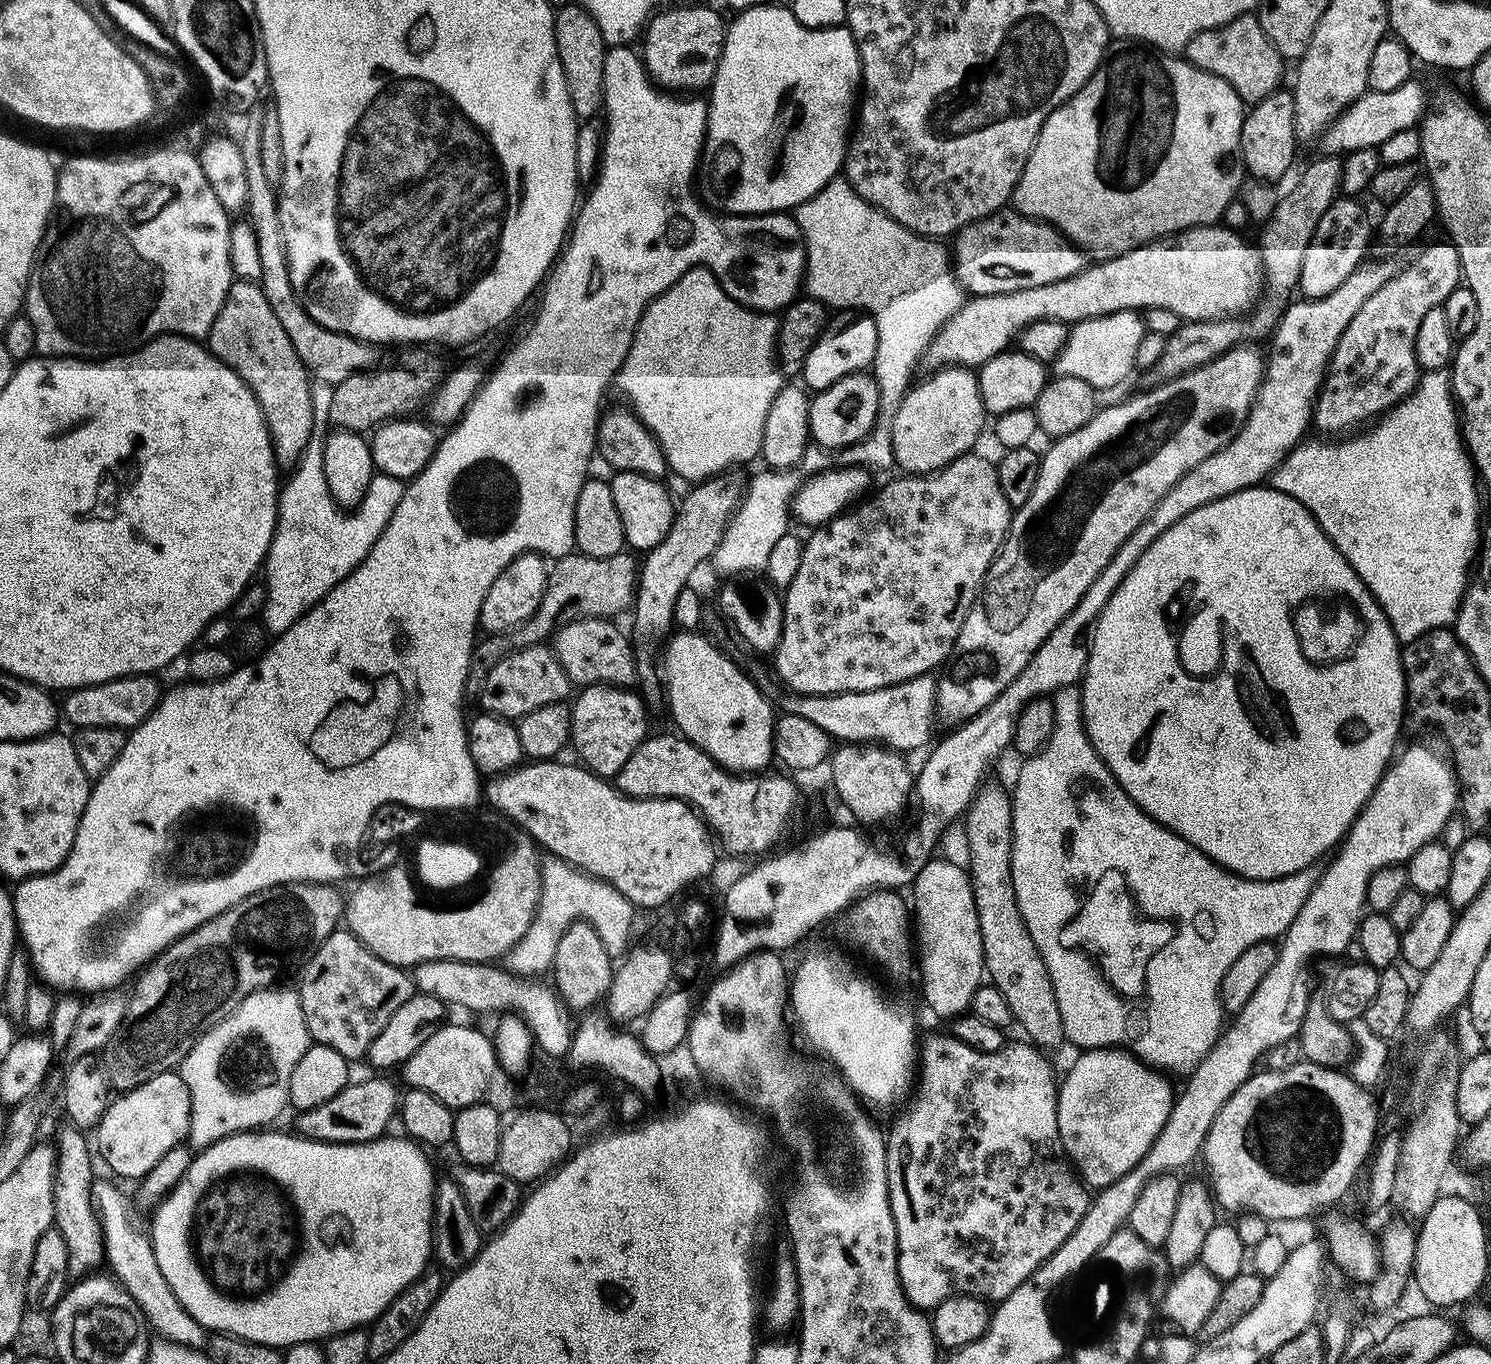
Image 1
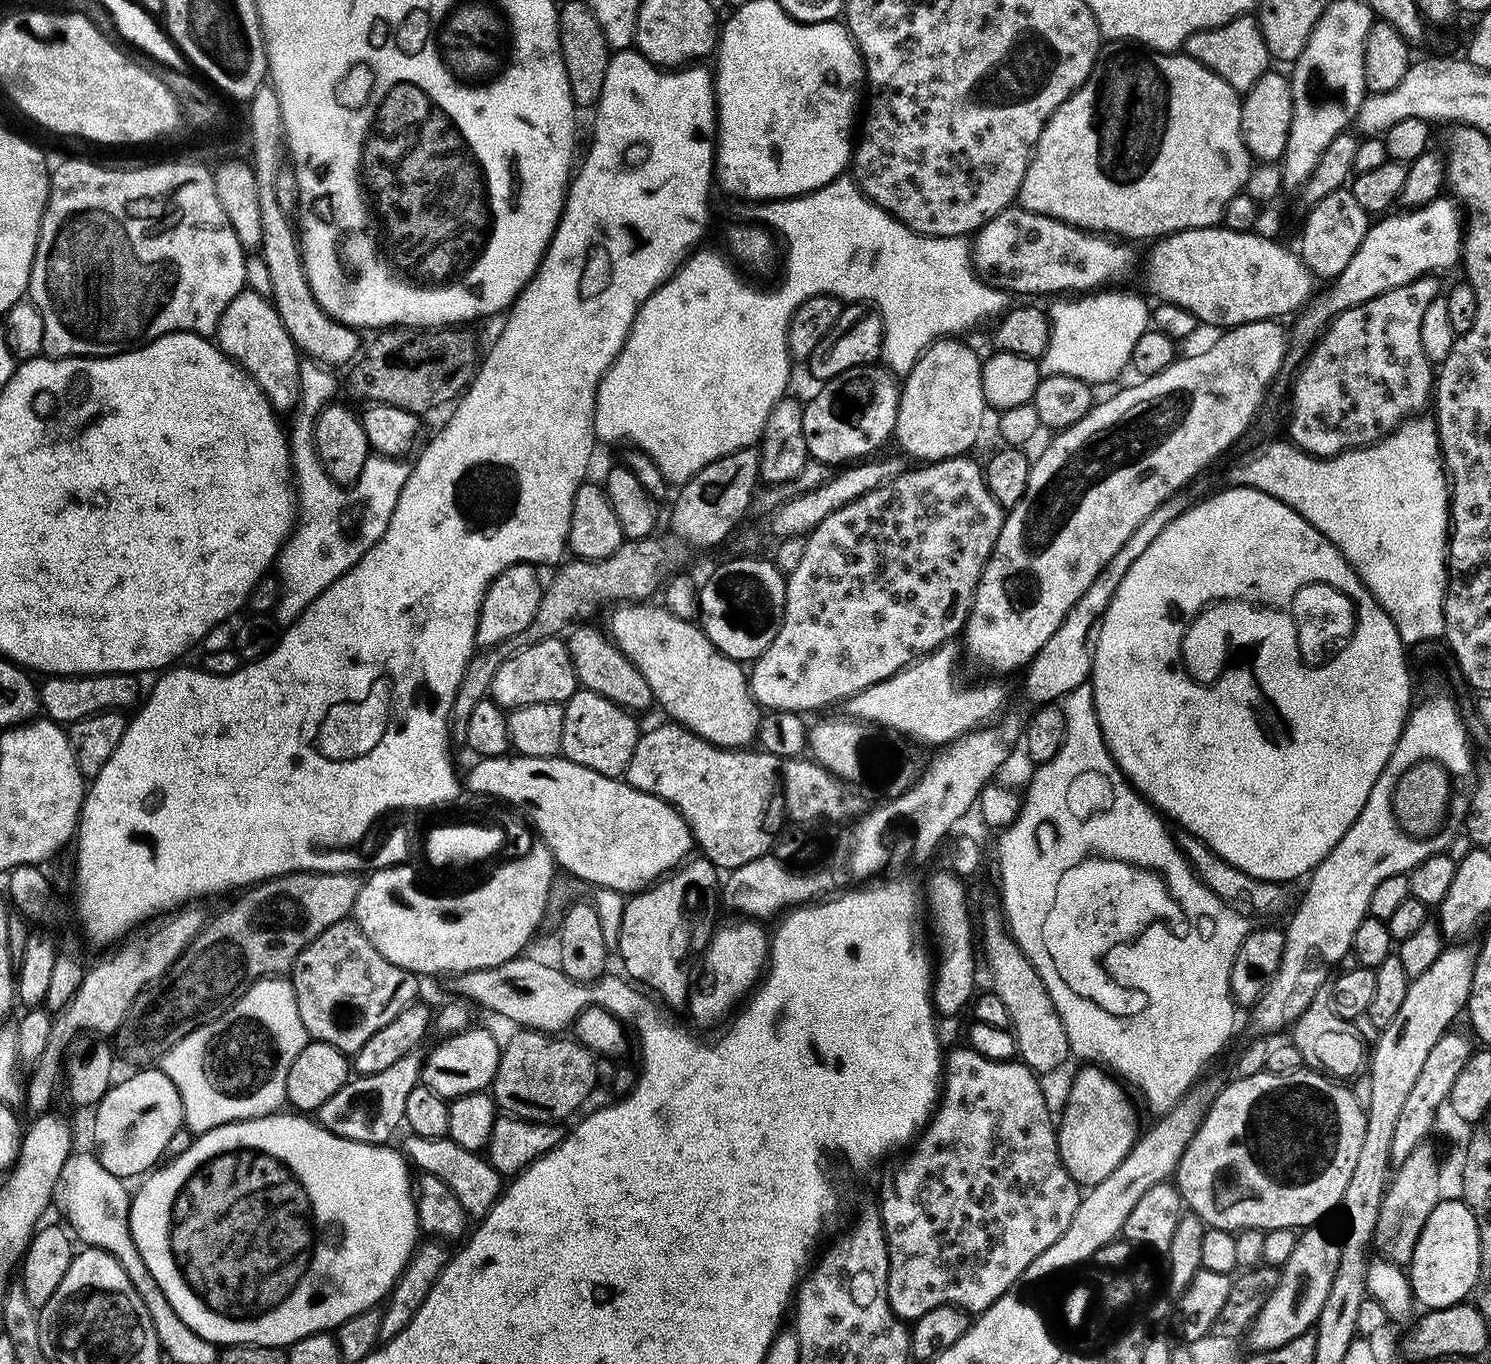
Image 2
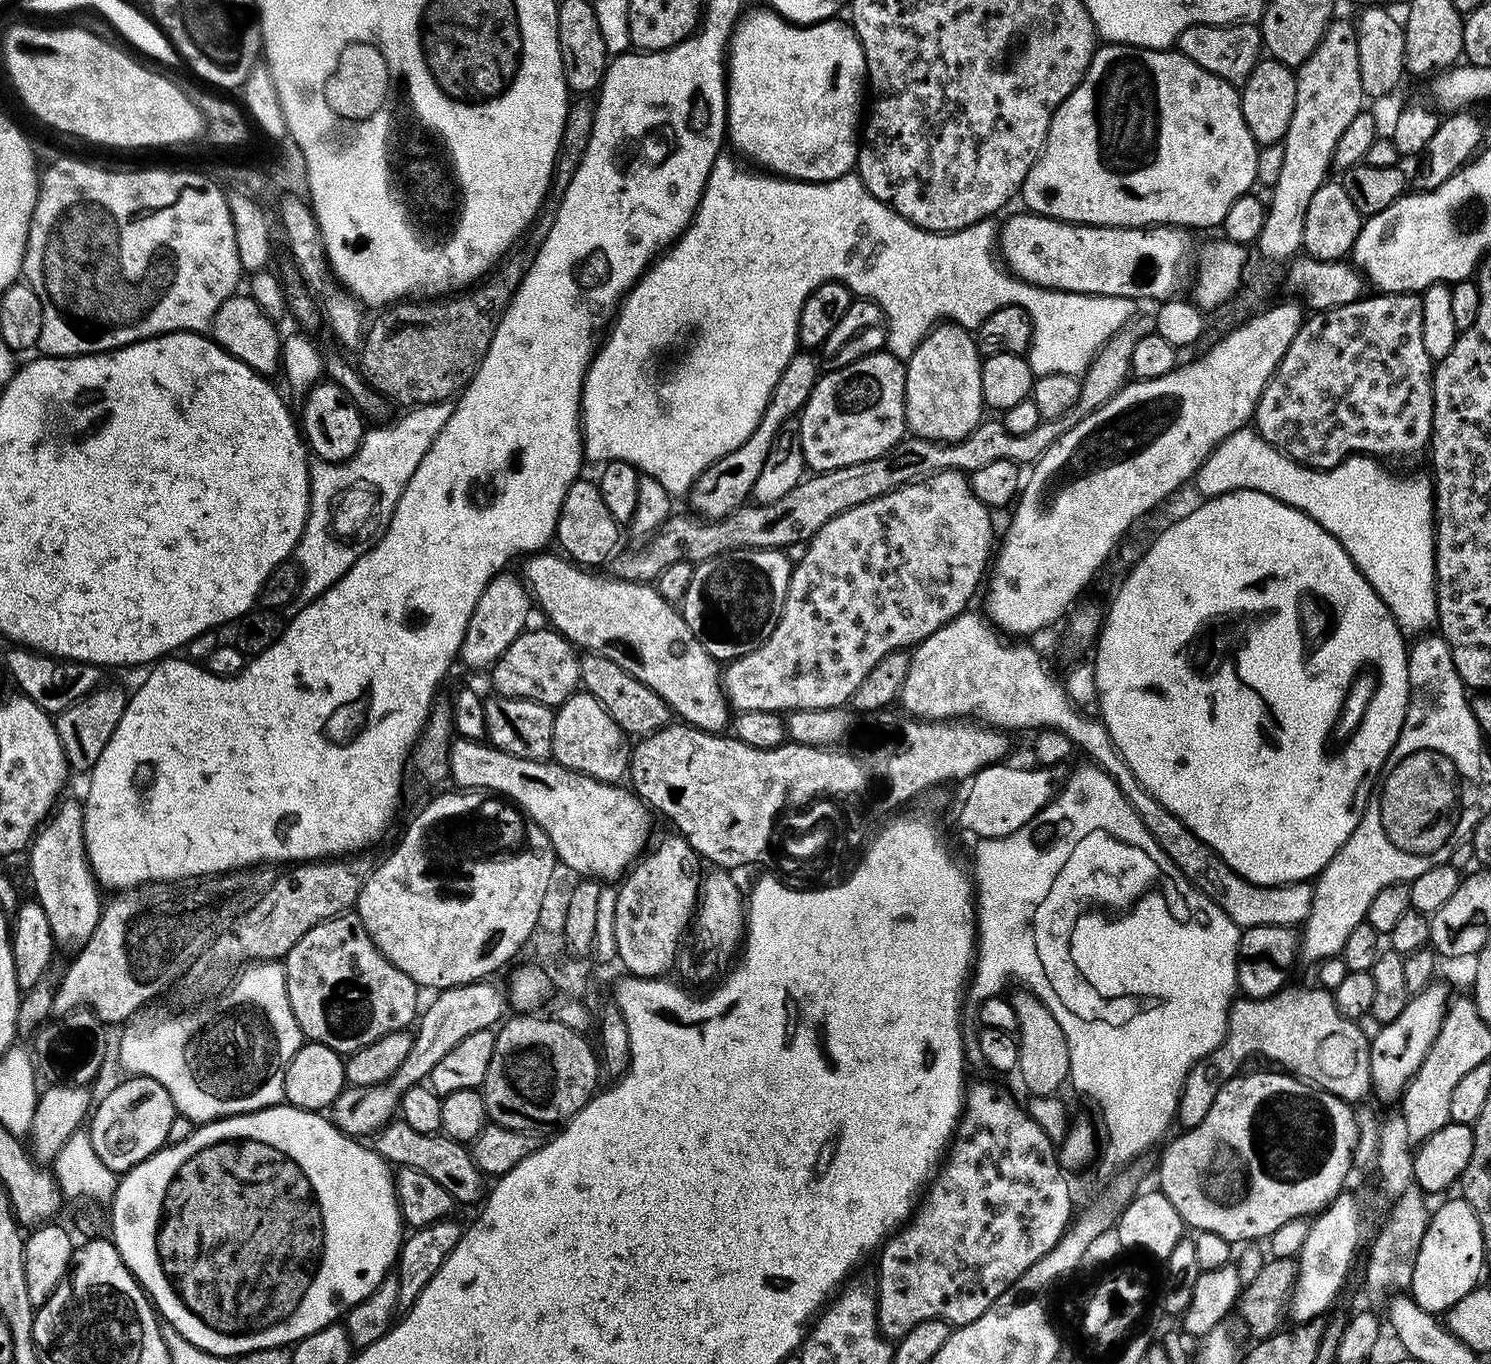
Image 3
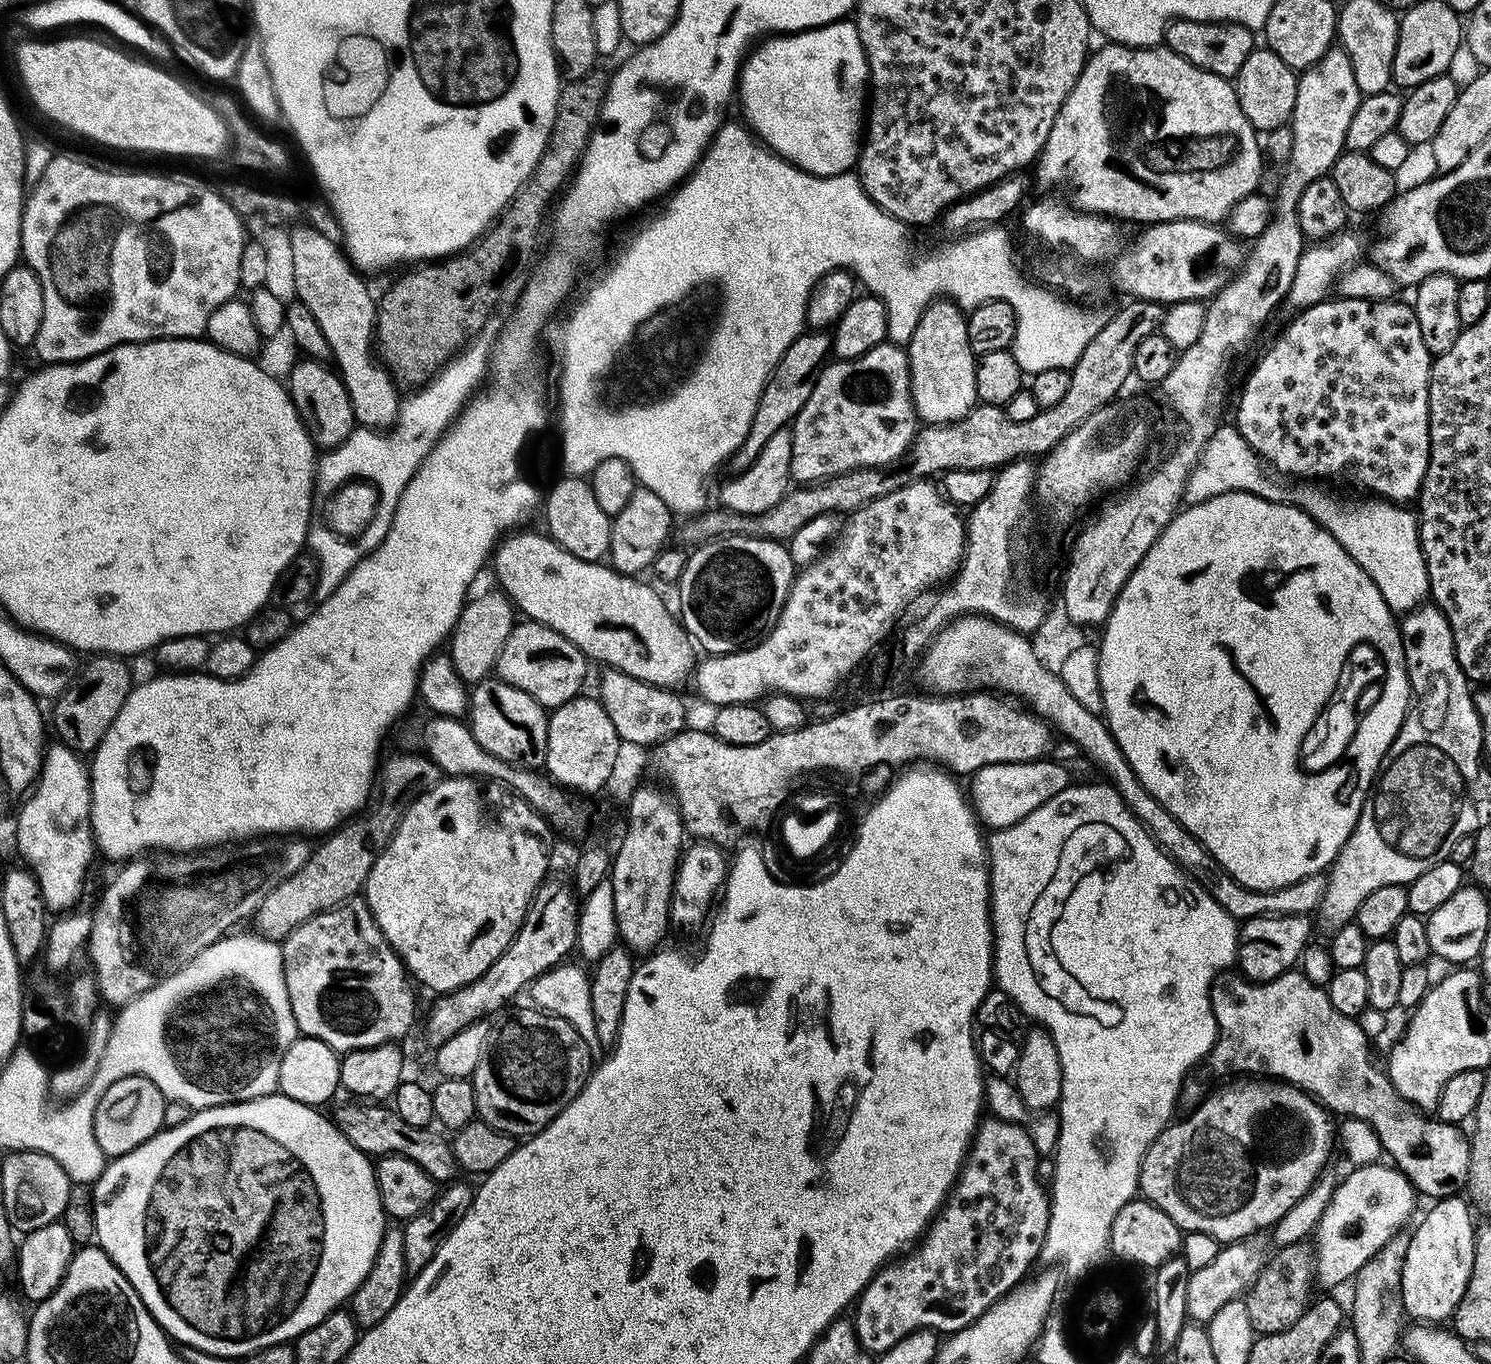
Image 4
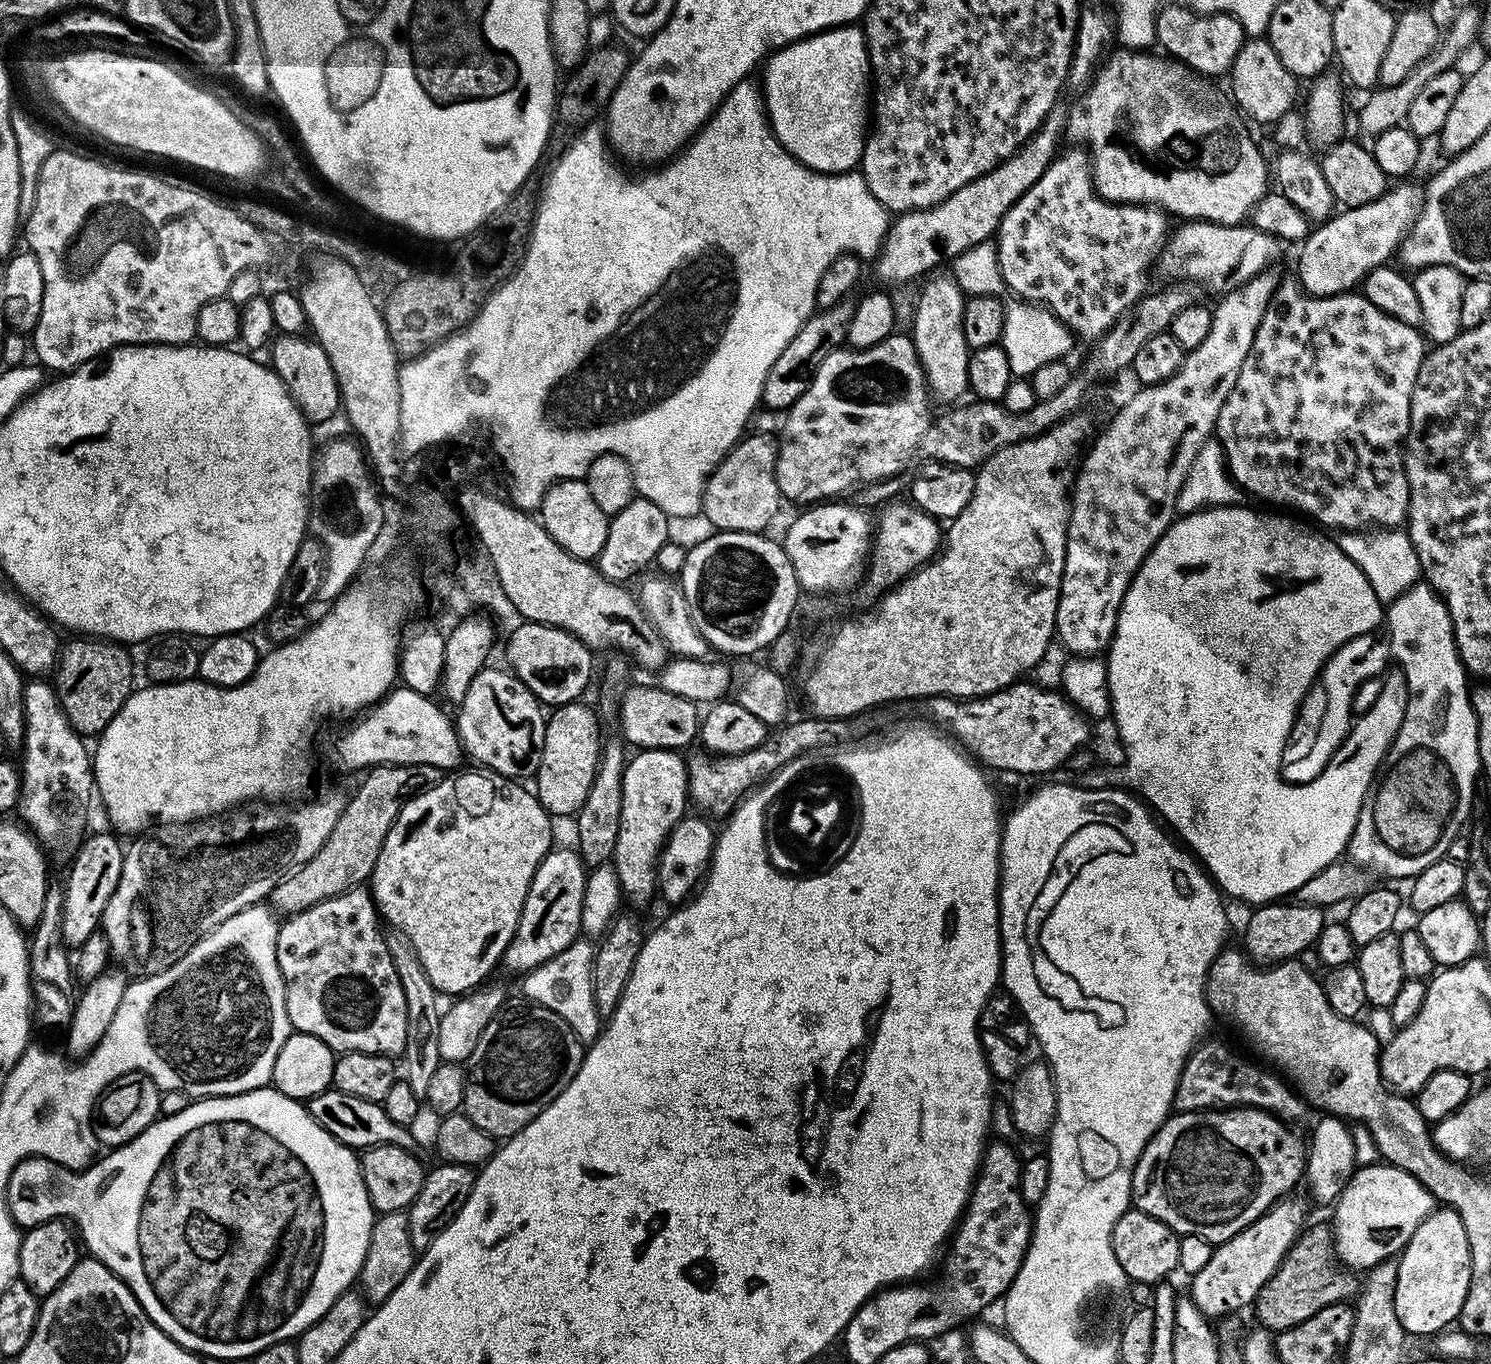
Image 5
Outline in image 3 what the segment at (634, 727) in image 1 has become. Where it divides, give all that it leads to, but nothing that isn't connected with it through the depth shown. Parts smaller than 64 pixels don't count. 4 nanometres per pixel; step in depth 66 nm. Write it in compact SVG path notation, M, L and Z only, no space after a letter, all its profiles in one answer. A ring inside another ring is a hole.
M577 690L555 709L551 759L596 780L620 782L629 771L630 737L590 693Z

